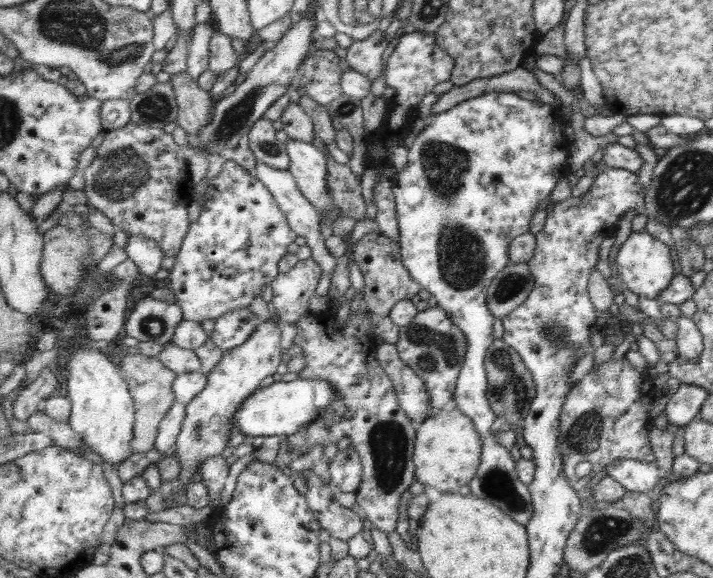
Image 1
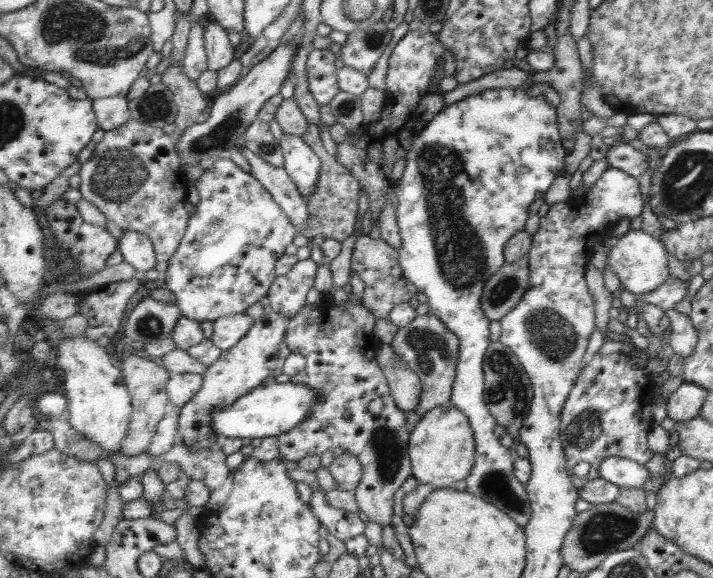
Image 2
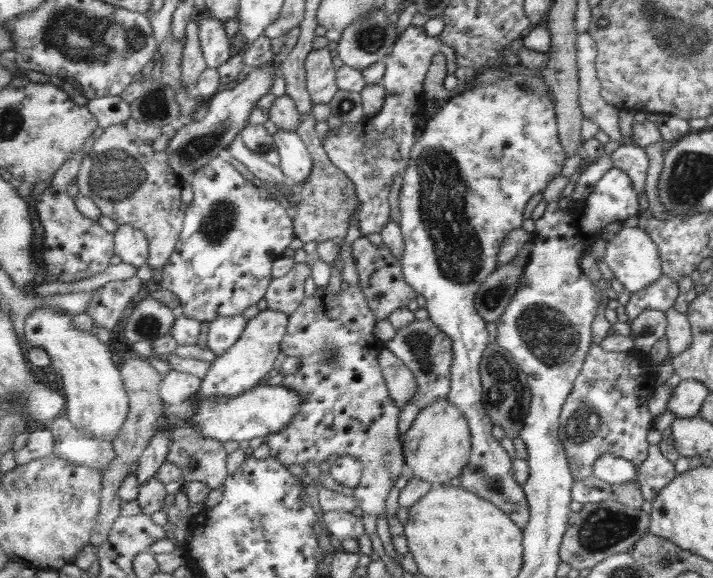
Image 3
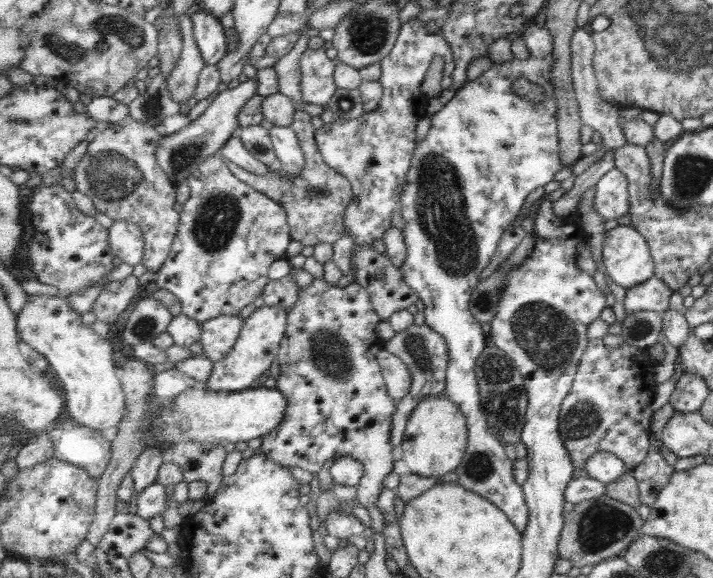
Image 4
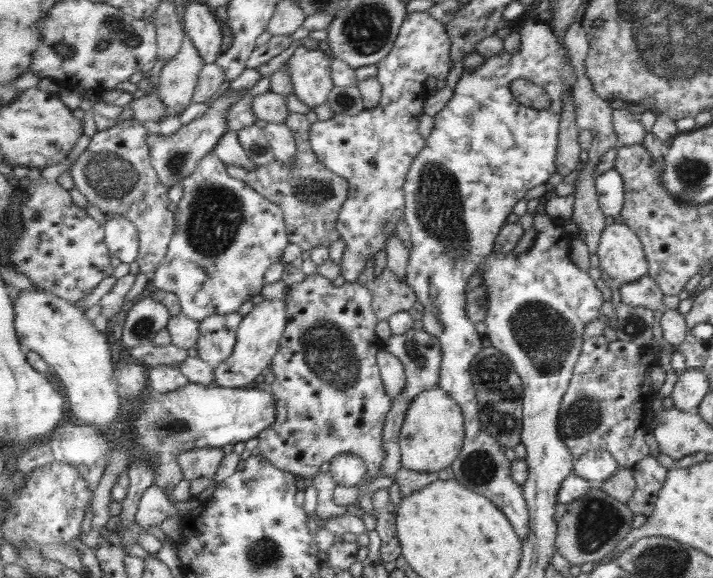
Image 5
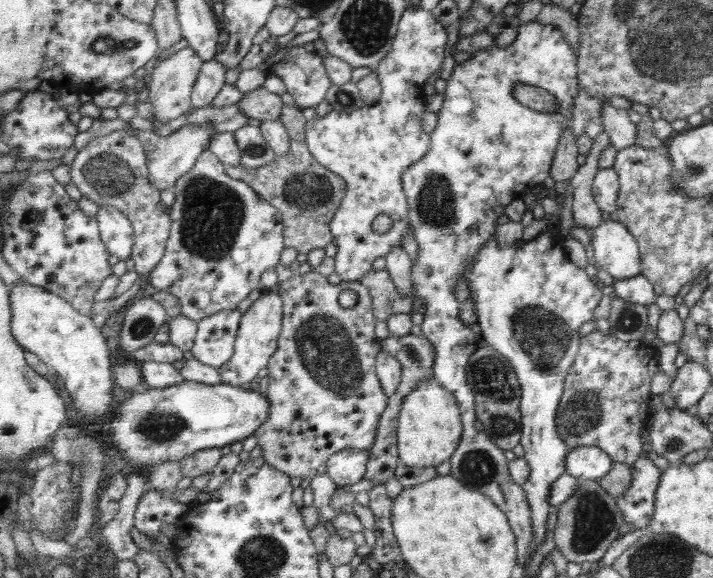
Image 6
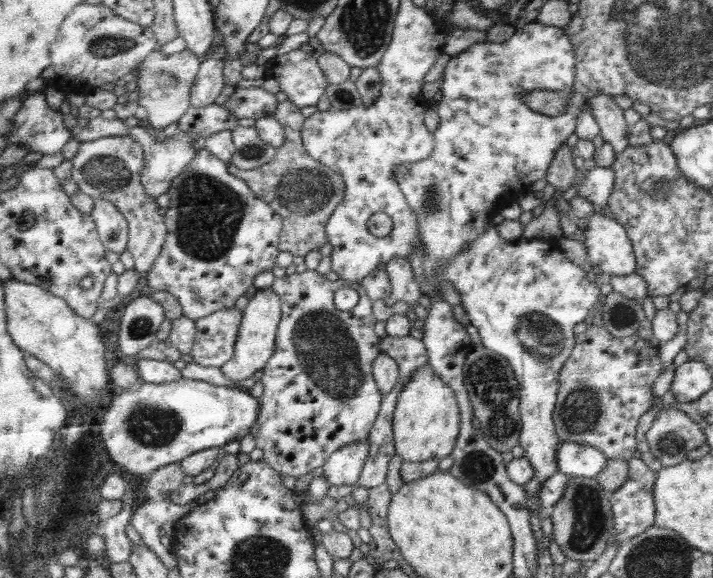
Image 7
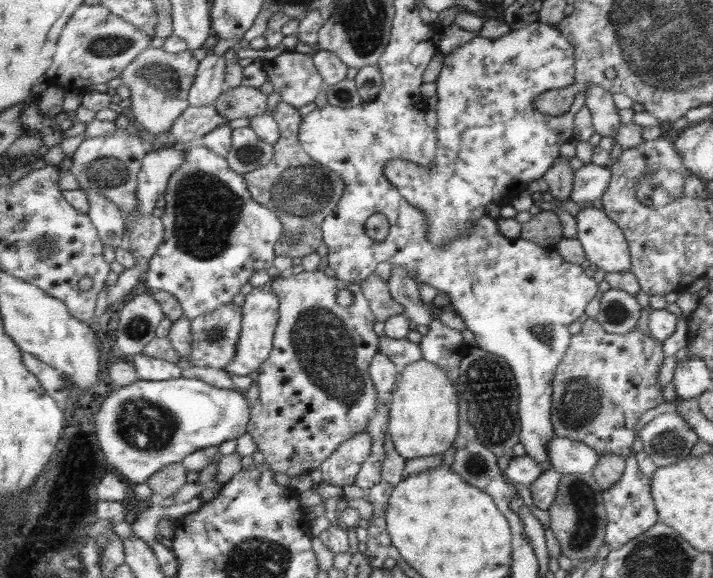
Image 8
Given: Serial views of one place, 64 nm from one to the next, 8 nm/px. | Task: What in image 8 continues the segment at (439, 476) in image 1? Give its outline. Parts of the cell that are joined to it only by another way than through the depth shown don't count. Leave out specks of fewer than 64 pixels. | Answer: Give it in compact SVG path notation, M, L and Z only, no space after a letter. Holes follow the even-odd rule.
M419 360L401 370L399 384L391 394L389 434L395 440L397 452L407 460L425 456L443 456L461 432L461 402L457 402L455 388L447 372L429 360Z

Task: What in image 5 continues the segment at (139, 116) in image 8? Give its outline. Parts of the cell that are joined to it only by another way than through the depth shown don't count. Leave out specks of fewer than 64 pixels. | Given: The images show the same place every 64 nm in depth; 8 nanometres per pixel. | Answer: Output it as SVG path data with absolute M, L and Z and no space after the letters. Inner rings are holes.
M185 34L181 52L161 70L159 98L169 108L171 116L181 116L193 104L197 84L205 66L207 62L203 60L201 52L197 50L189 34Z

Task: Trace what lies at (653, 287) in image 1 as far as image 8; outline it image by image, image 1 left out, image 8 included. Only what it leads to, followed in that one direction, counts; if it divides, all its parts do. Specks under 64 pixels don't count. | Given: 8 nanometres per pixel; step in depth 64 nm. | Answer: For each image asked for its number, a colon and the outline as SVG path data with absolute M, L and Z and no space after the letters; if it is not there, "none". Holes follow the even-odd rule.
2: M629 228L619 240L613 240L613 246L611 246L609 256L607 256L607 266L613 274L617 274L623 290L629 290L635 296L641 296L641 294L655 290L657 286L661 286L667 280L667 276L669 276L667 258L669 256L659 240L647 236L641 230Z
3: M635 226L635 228L619 228L613 242L607 242L605 246L605 258L603 262L609 266L615 286L625 288L627 292L637 292L653 284L657 278L661 278L661 260L655 244Z
4: M623 222L615 224L615 228L605 234L601 256L607 276L625 290L645 282L655 272L647 242L633 226Z
5: M609 222L597 244L599 270L621 284L647 276L647 260L639 238L623 222Z
6: M613 218L601 220L599 228L591 230L591 250L593 250L595 266L599 270L605 270L613 280L625 280L625 278L633 278L633 276L641 274L637 244L633 242L627 228L623 224L619 224L619 222L615 222Z
7: M595 212L587 218L583 228L583 248L591 266L599 266L599 270L609 276L635 272L635 254L625 228L605 212Z
8: M595 206L579 210L577 222L577 242L581 244L585 258L591 266L603 272L627 272L631 256L627 242L619 232L619 226L607 218L607 214Z

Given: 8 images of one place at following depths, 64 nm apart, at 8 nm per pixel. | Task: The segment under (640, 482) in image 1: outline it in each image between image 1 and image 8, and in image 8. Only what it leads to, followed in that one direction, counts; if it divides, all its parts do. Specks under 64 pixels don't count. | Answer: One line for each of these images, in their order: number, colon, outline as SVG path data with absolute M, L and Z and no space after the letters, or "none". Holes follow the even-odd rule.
2: M605 458L597 468L597 476L619 488L639 488L639 490L643 490L643 486L651 478L649 470L645 470L643 464L623 458Z
3: M603 454L593 464L593 476L607 484L637 484L637 466L613 454Z
4: M597 452L593 454L583 466L581 470L585 470L585 476L597 480L597 482L603 482L603 484L609 484L613 480L619 480L619 476L623 474L629 474L631 470L625 468L625 464L613 456L611 452Z
5: M591 450L573 460L573 474L597 484L607 480L617 470L619 470L619 464L605 450Z
6: M571 448L565 458L565 464L565 474L575 476L577 480L597 482L609 472L613 460L601 448Z
7: M559 442L557 464L559 474L577 478L595 478L605 468L607 458L601 450L575 442Z
8: M553 436L549 442L549 464L559 474L591 474L599 454L587 444Z

